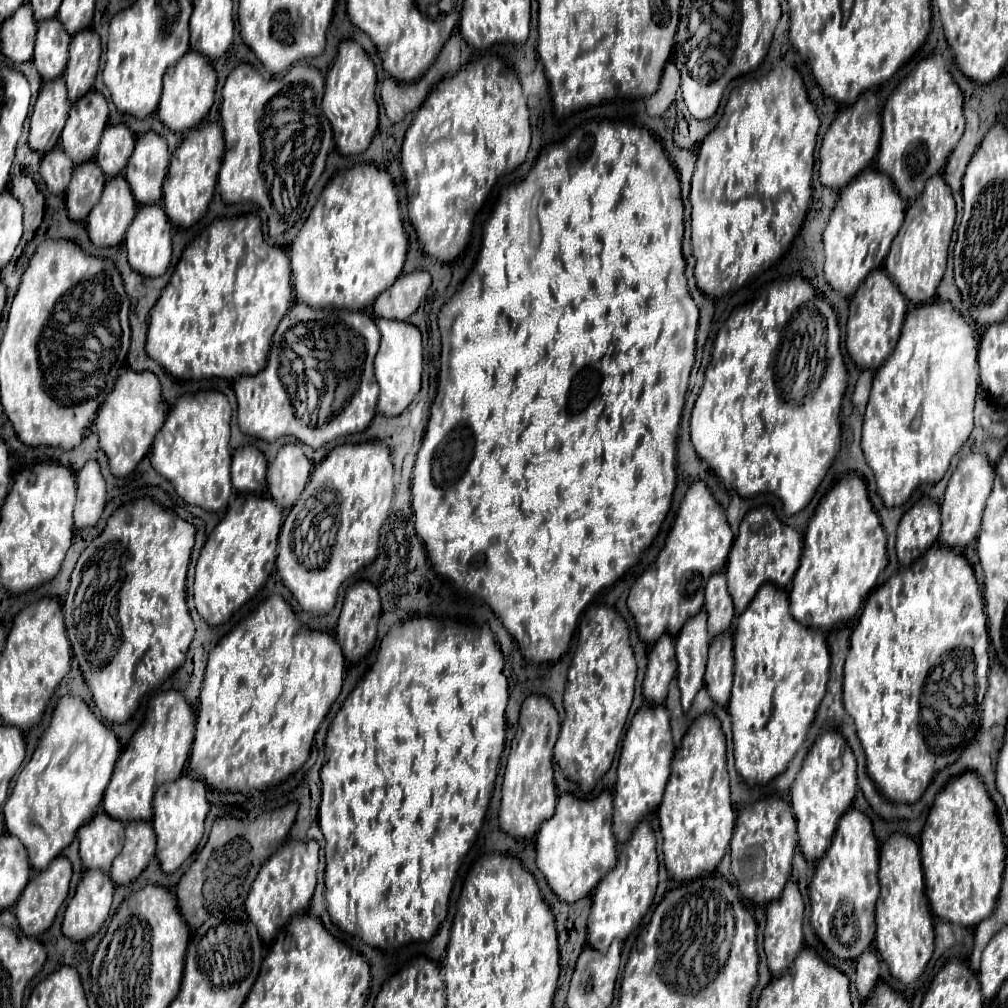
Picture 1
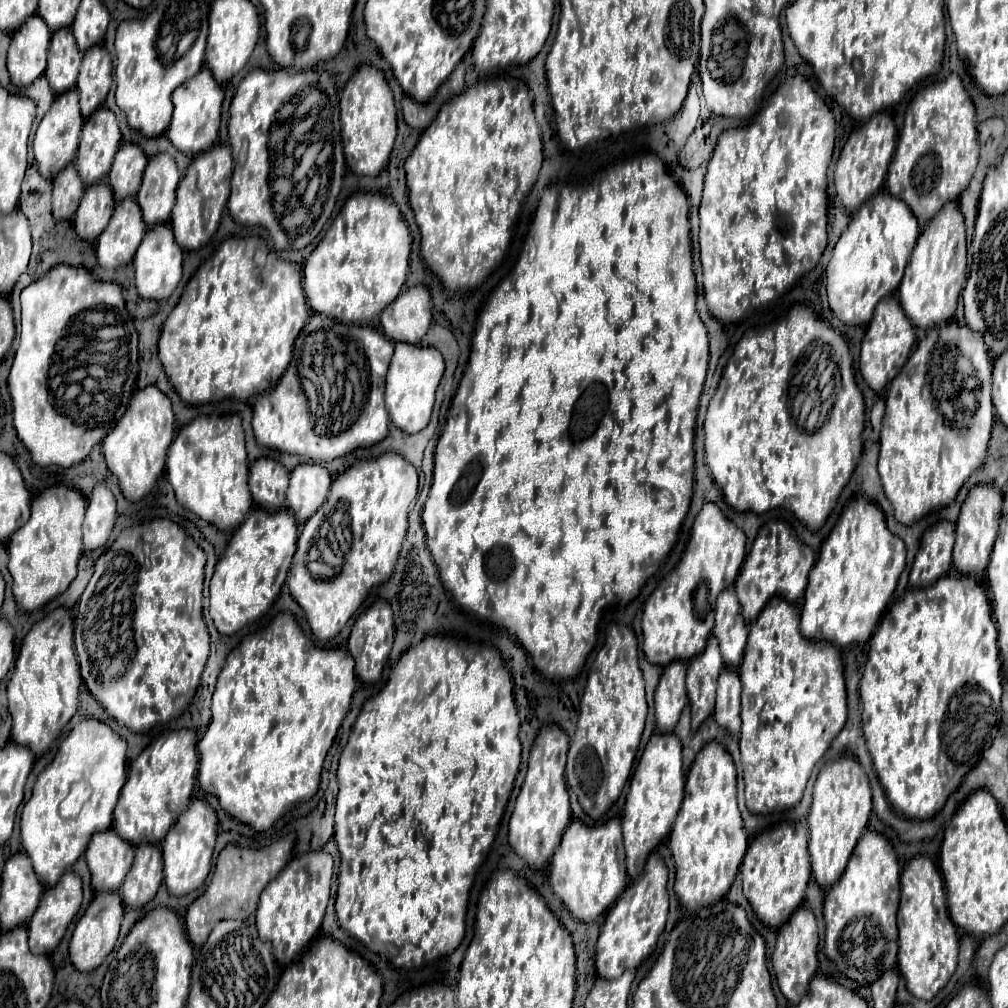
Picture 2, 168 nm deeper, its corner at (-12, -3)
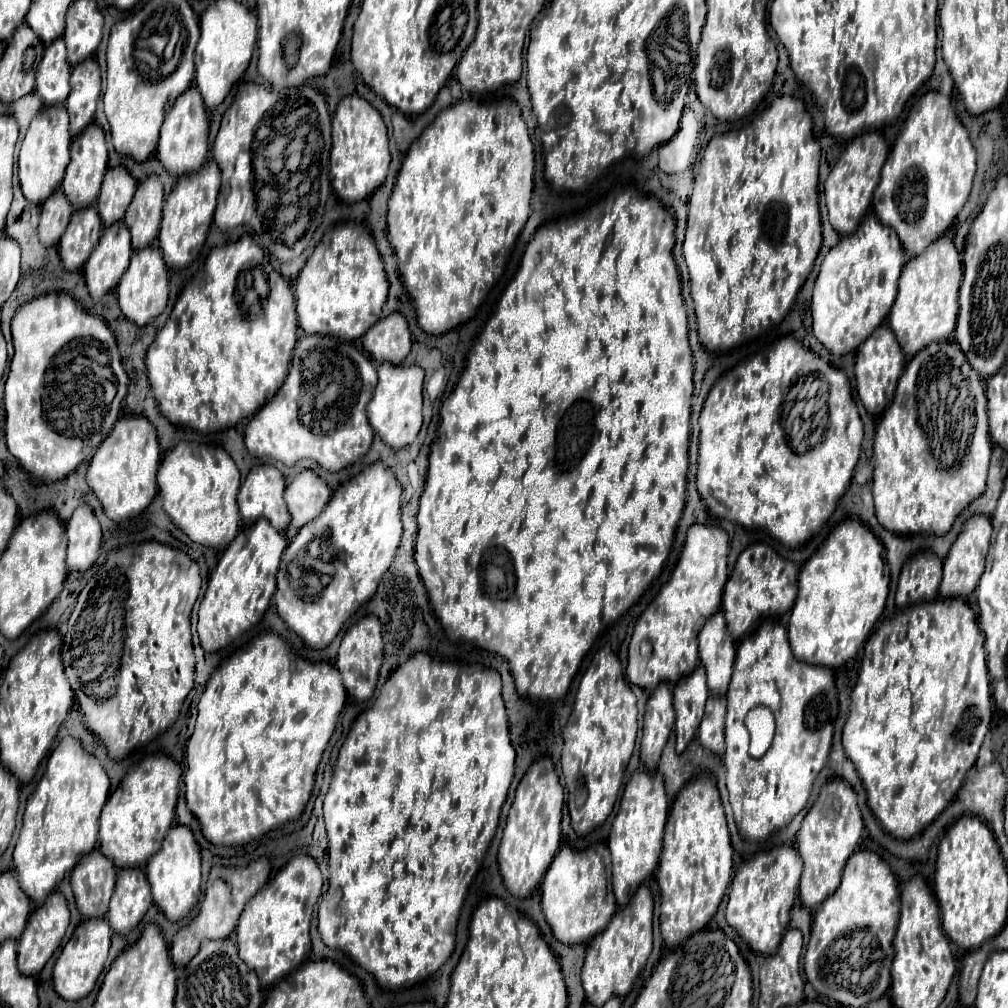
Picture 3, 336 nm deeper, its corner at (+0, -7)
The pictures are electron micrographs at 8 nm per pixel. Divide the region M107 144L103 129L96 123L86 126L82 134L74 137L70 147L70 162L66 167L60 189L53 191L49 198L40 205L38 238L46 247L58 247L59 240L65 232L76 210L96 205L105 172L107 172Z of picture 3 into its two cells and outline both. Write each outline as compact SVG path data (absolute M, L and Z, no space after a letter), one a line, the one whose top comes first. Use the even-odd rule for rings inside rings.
M96 123L86 126L82 134L74 137L70 147L70 162L66 167L61 191L65 194L69 202L72 202L74 211L83 210L83 208L96 205L99 197L105 172L107 172L107 144L103 129Z
M61 189L53 191L49 198L40 205L38 238L46 247L58 247L59 240L65 232L74 213L72 202L66 198Z

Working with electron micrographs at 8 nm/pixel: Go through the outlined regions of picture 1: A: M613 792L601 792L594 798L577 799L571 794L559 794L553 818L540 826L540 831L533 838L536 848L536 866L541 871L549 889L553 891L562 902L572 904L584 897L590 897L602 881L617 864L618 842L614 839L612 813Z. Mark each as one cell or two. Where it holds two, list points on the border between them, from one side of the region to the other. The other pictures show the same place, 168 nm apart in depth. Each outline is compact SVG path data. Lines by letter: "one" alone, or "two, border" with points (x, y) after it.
A: one

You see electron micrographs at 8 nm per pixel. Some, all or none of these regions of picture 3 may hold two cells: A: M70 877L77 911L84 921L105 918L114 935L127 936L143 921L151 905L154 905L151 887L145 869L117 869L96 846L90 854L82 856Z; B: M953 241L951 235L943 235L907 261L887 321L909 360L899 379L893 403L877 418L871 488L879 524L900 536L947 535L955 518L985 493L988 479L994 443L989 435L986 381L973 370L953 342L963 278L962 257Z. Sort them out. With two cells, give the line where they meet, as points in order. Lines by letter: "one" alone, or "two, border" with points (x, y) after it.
A: two, border (118, 869), (115, 885), (105, 911), (105, 917)
B: two, border (952, 340), (931, 342), (908, 358)

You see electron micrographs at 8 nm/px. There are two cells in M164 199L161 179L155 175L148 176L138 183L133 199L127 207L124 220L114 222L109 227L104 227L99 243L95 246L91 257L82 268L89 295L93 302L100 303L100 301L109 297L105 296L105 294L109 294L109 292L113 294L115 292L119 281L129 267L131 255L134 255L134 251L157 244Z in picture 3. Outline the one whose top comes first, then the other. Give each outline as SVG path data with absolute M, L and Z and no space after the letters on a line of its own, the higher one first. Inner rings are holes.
M148 176L138 183L122 220L130 232L134 251L157 244L164 199L164 189L159 177Z
M122 221L114 222L109 227L104 227L104 230L99 238L99 243L95 246L91 257L82 268L82 273L87 283L90 298L93 302L100 303L109 296L105 294L113 294L119 281L121 280L125 271L129 267L131 255L134 255L134 249L131 244L130 232Z

